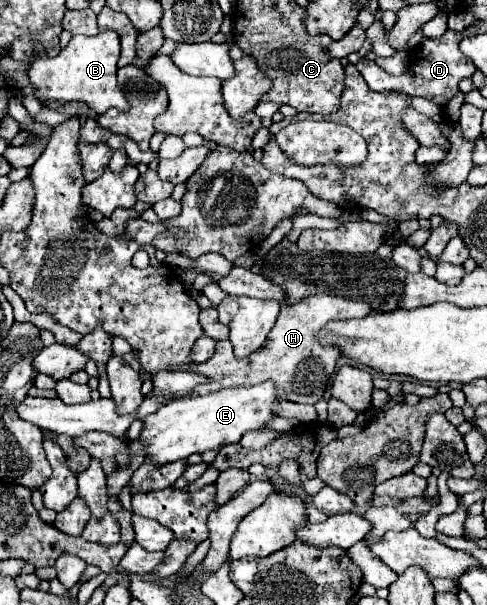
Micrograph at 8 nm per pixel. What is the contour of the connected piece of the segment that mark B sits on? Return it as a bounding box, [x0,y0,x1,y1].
[28,30,128,114]

